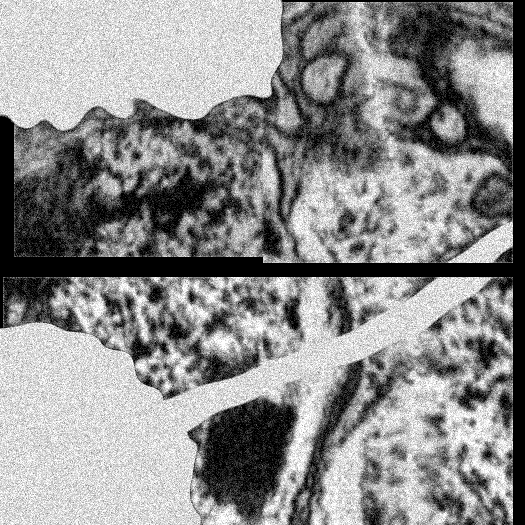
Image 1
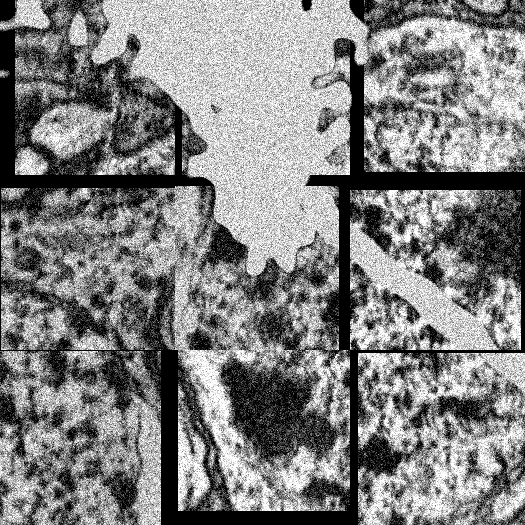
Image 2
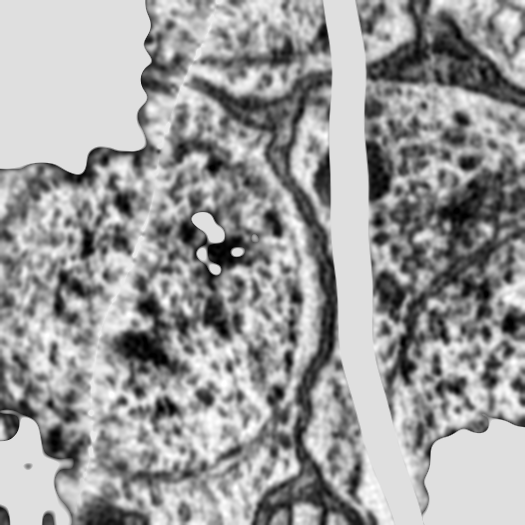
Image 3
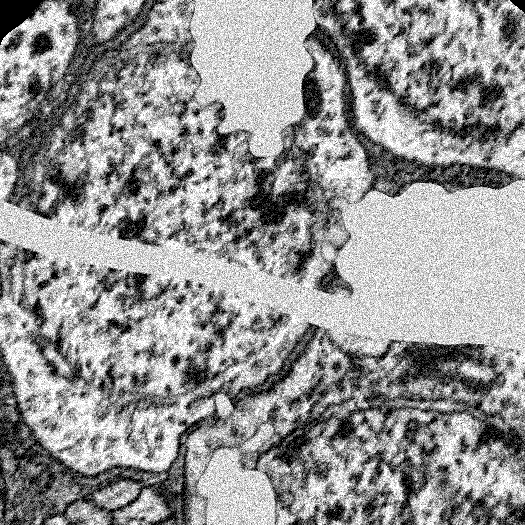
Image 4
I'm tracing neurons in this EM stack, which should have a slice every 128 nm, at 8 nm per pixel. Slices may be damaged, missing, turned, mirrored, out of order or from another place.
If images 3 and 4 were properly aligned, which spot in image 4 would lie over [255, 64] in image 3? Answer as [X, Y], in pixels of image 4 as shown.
[399, 98]

